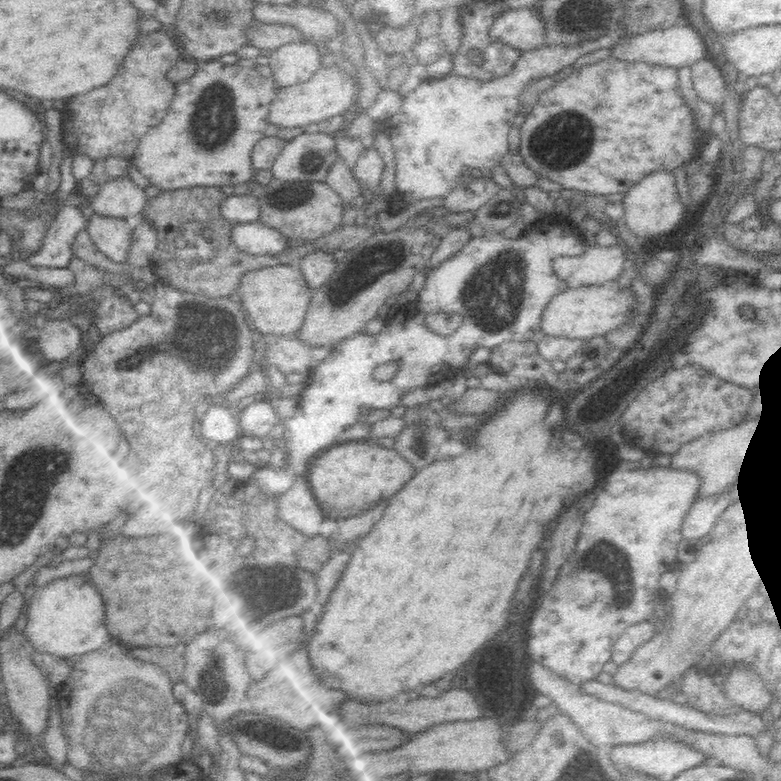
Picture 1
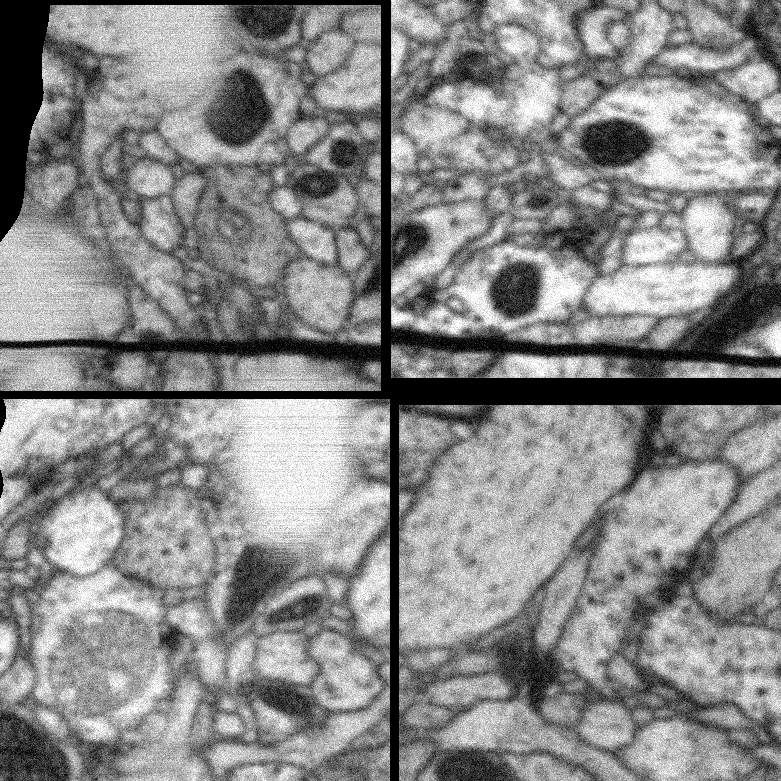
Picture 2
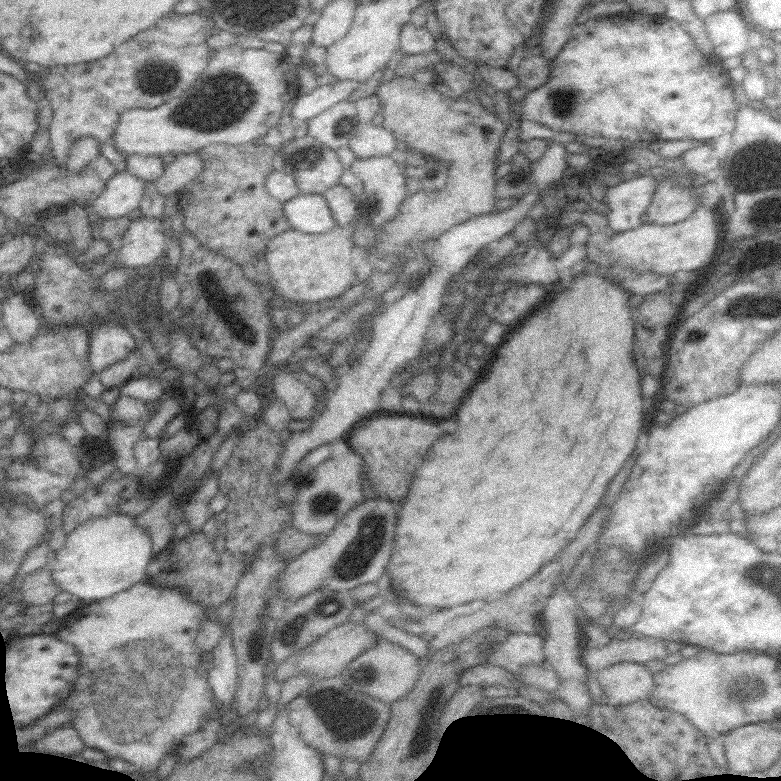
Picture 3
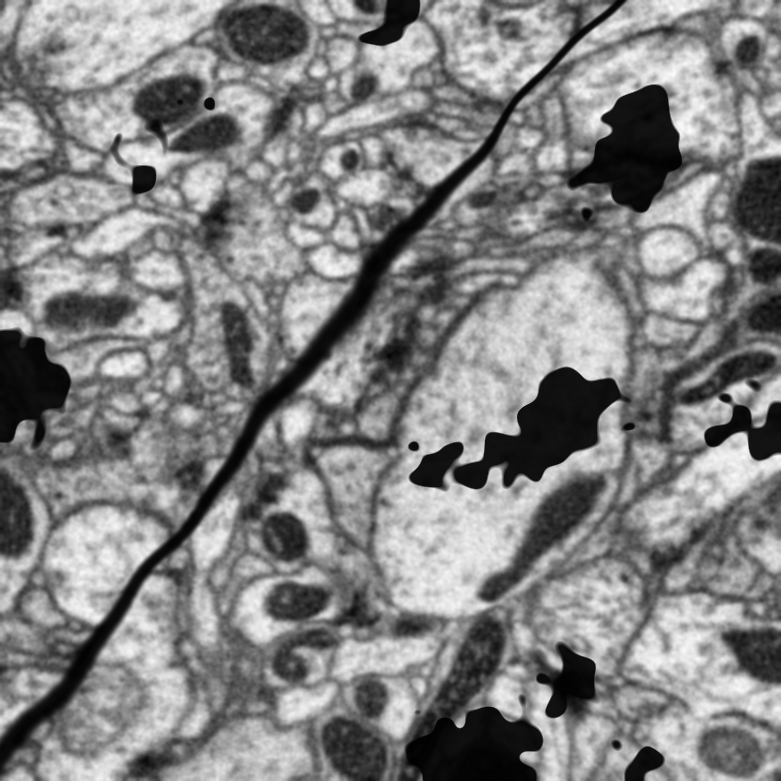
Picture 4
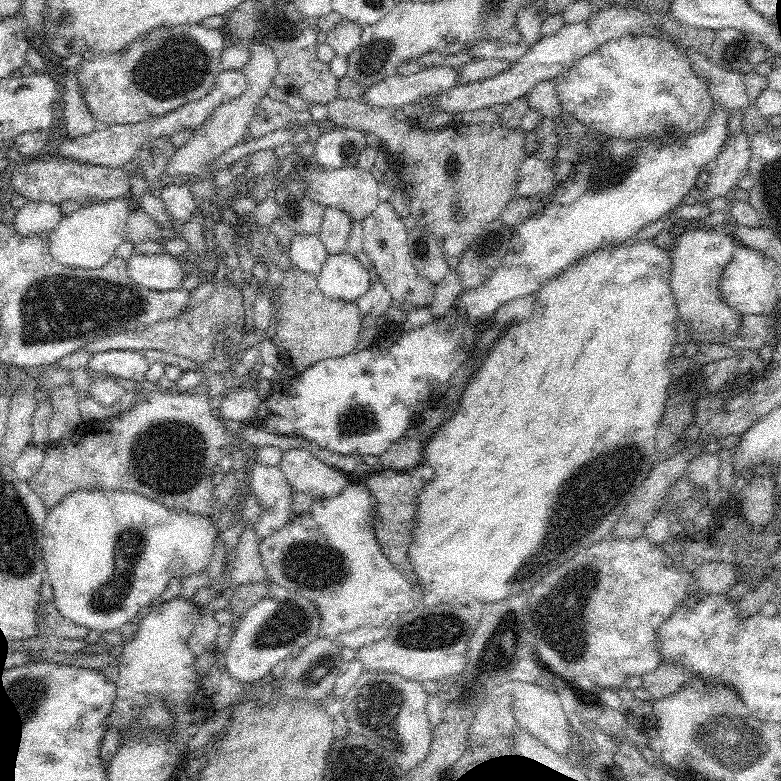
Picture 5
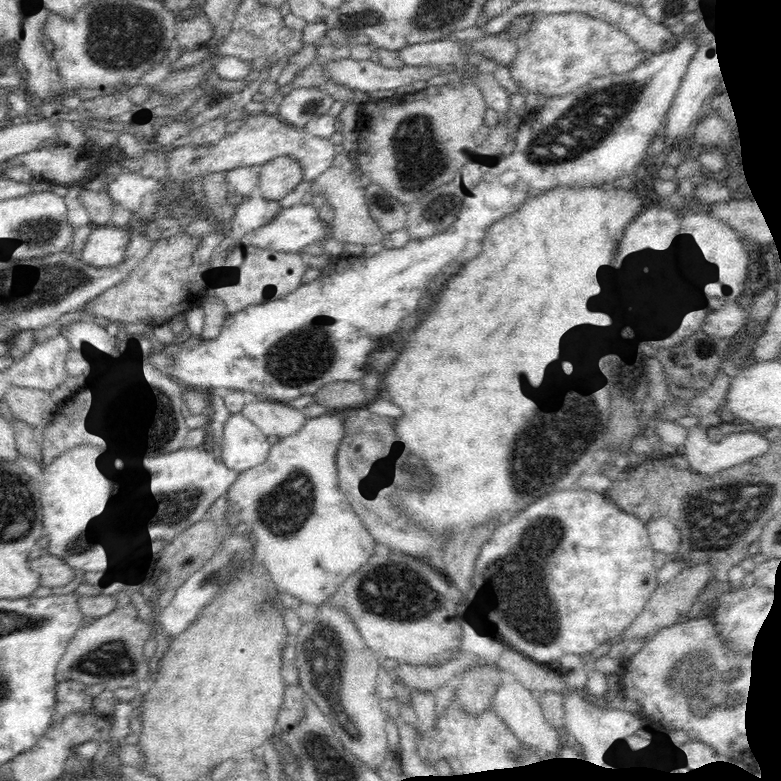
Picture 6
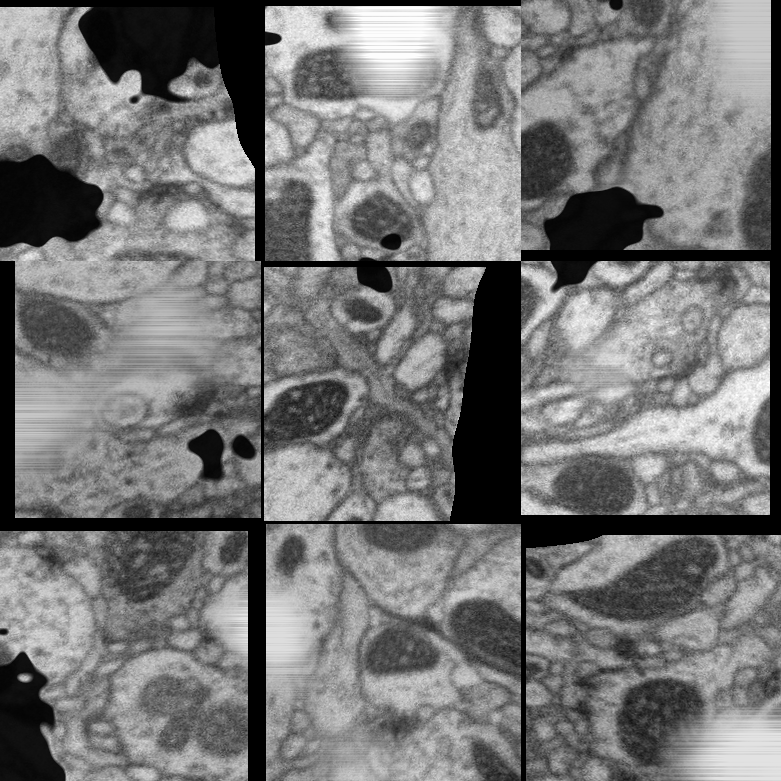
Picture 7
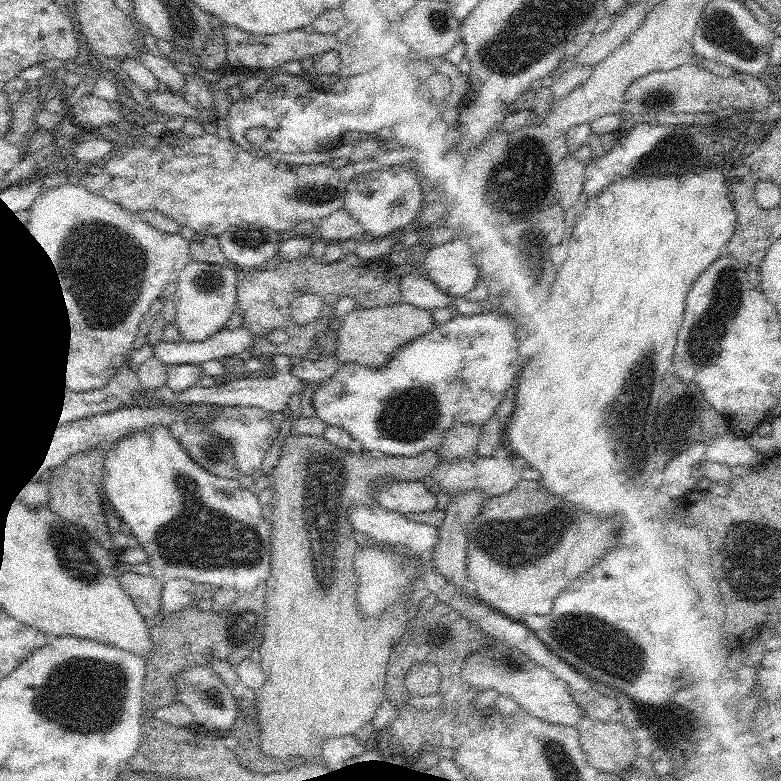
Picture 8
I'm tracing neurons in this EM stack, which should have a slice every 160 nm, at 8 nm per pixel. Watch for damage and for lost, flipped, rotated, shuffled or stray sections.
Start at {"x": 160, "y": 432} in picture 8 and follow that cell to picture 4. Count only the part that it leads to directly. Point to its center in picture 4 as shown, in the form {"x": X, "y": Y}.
{"x": 96, "y": 564}

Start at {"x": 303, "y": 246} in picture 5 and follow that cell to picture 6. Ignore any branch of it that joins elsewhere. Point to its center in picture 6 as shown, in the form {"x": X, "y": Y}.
{"x": 252, "y": 213}

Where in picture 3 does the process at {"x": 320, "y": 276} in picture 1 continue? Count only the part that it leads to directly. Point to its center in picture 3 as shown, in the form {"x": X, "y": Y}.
{"x": 344, "y": 207}

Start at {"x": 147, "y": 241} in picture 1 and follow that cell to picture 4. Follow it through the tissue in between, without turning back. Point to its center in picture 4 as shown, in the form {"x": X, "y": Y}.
{"x": 202, "y": 187}

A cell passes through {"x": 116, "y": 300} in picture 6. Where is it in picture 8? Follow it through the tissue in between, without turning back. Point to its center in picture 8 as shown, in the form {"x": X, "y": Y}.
{"x": 264, "y": 294}

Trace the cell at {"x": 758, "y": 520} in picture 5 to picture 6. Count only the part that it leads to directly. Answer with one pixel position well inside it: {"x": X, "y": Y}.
{"x": 708, "y": 456}

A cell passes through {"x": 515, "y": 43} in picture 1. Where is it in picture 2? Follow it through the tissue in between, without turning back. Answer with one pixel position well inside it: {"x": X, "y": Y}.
{"x": 592, "y": 26}

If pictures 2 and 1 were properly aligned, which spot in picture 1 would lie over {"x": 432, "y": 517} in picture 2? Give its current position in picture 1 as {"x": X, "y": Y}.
{"x": 392, "y": 544}

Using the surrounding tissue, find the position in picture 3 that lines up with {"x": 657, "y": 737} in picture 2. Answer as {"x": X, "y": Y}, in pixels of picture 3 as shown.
{"x": 685, "y": 684}

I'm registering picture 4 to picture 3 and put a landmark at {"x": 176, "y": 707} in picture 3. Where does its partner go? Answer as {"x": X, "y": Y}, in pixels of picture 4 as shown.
{"x": 147, "y": 728}

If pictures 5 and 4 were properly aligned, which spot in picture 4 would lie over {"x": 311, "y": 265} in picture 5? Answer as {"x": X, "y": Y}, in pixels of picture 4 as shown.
{"x": 321, "y": 255}

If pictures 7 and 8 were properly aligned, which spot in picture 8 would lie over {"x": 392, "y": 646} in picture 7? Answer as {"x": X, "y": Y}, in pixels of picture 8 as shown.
{"x": 485, "y": 648}

